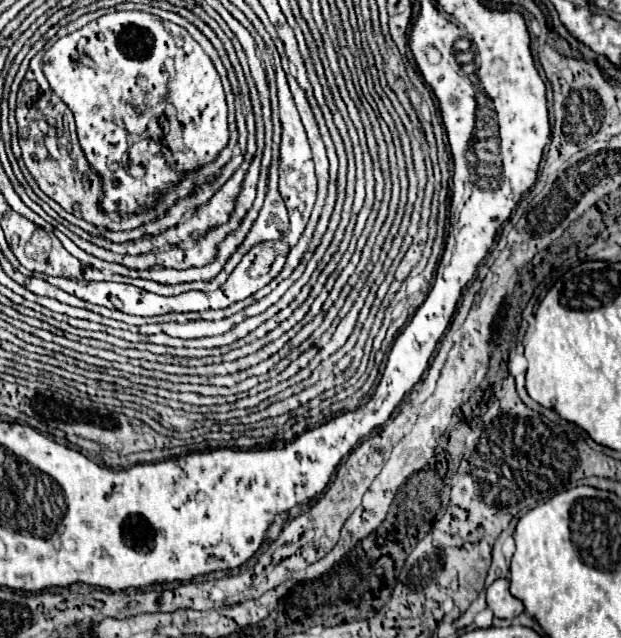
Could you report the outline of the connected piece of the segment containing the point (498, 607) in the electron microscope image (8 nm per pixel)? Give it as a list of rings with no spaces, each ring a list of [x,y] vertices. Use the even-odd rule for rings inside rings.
[[[500,578],[500,580],[494,580],[488,590],[486,590],[486,602],[488,602],[488,608],[494,612],[494,616],[498,618],[516,618],[518,614],[524,612],[524,604],[510,594],[508,590],[508,580]]]

